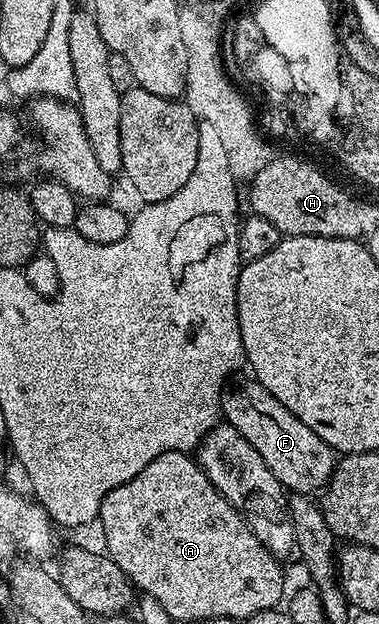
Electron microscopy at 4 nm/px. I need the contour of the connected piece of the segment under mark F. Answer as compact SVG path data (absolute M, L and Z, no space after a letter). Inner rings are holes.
M255 380L249 382L234 381L221 392L221 412L224 421L233 426L259 456L263 456L263 464L275 472L286 491L294 494L316 495L329 485L329 477L337 464L338 455L303 420L299 420L267 388L263 388Z

